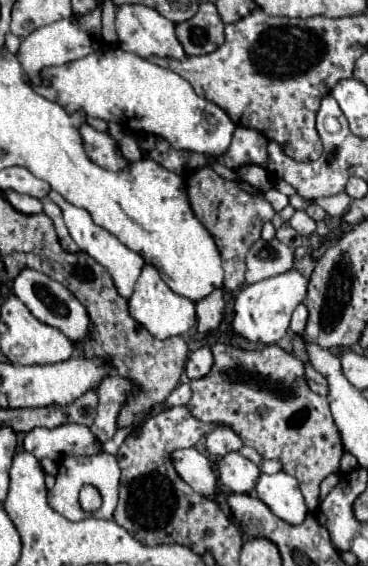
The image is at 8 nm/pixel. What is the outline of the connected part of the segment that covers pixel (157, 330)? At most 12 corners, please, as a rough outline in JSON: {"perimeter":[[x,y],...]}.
{"perimeter":[[145,265],[129,313],[155,339],[187,333],[195,303]]}

